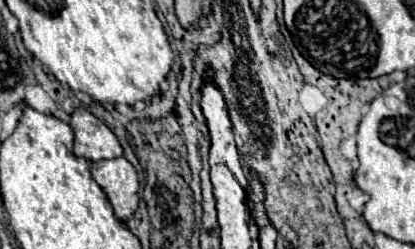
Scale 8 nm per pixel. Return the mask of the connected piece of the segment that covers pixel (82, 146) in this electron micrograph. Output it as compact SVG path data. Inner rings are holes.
M77 107L71 113L71 127L75 131L73 153L77 157L87 161L101 161L123 155L123 149L111 129L85 107Z

